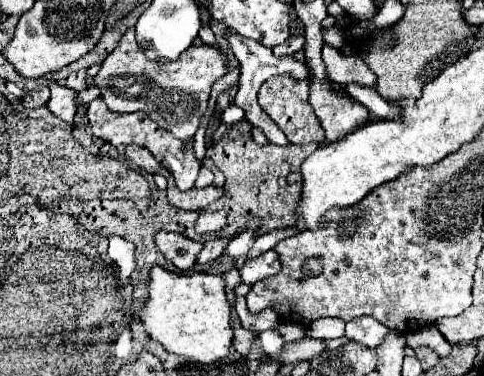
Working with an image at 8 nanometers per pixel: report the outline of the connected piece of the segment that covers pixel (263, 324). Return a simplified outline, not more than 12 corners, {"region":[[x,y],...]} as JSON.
{"region":[[237,298],[235,310],[247,330],[263,332],[279,326],[279,314],[271,306],[249,312],[245,298]]}

